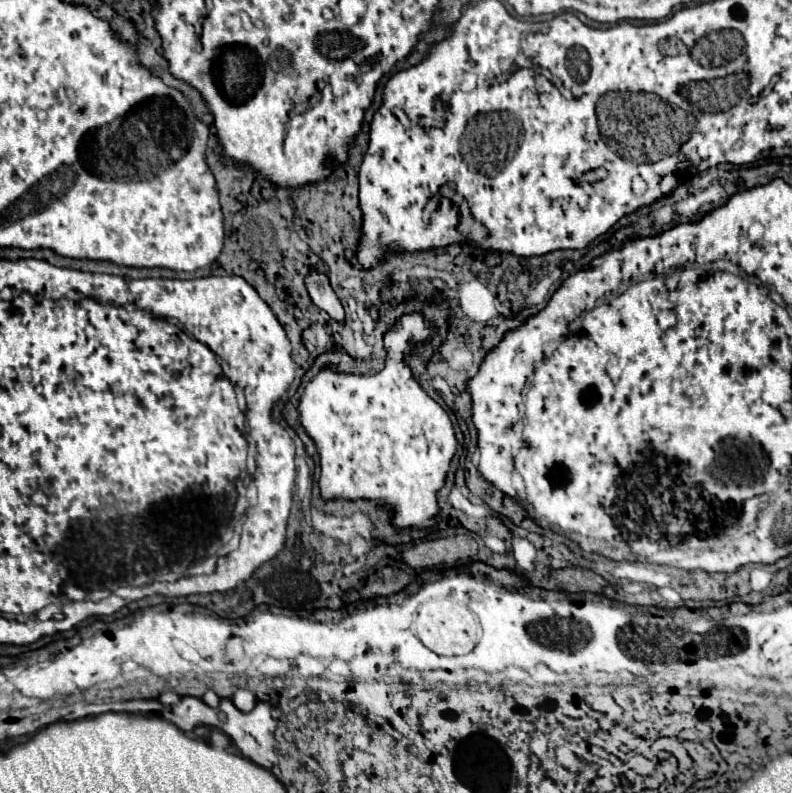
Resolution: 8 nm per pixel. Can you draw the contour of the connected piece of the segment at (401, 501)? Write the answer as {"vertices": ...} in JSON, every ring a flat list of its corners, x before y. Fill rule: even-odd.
{"vertices":[[418,313,404,315,384,337,388,359,386,359,386,367,380,373,376,373,376,375,346,375,346,373,334,373,330,369,324,369,324,371,318,373,318,377,314,377,308,383,308,387,304,389,304,395,300,399,300,407,298,407,300,409,302,425,308,431,308,435,314,439,314,443,318,447,318,453,320,453,320,463,322,463,320,491,322,491,322,495,326,499,330,499,330,497,344,497,344,499,374,499,378,503,392,503,396,507,394,509,394,525,396,527,432,527,432,525,438,523,440,507,436,503,436,493,444,485,450,461,452,461,452,457,456,453,456,437,454,437,454,427,452,427,452,421,450,421,448,413,434,399,430,399,426,395,426,391,420,387,420,383,414,379,410,367,404,365,404,357,410,353,410,343,428,341,428,339,432,339,432,335,434,335,434,331,426,327,422,315,418,315]]}

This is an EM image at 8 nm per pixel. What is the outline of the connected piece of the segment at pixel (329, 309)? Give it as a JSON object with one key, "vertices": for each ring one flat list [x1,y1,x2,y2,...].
{"vertices":[[316,269,310,271,310,275,306,277,306,287,310,293,310,299,322,309,326,311,332,319,336,319,338,323,344,323,344,309,334,293,334,289,328,283,328,277]]}

